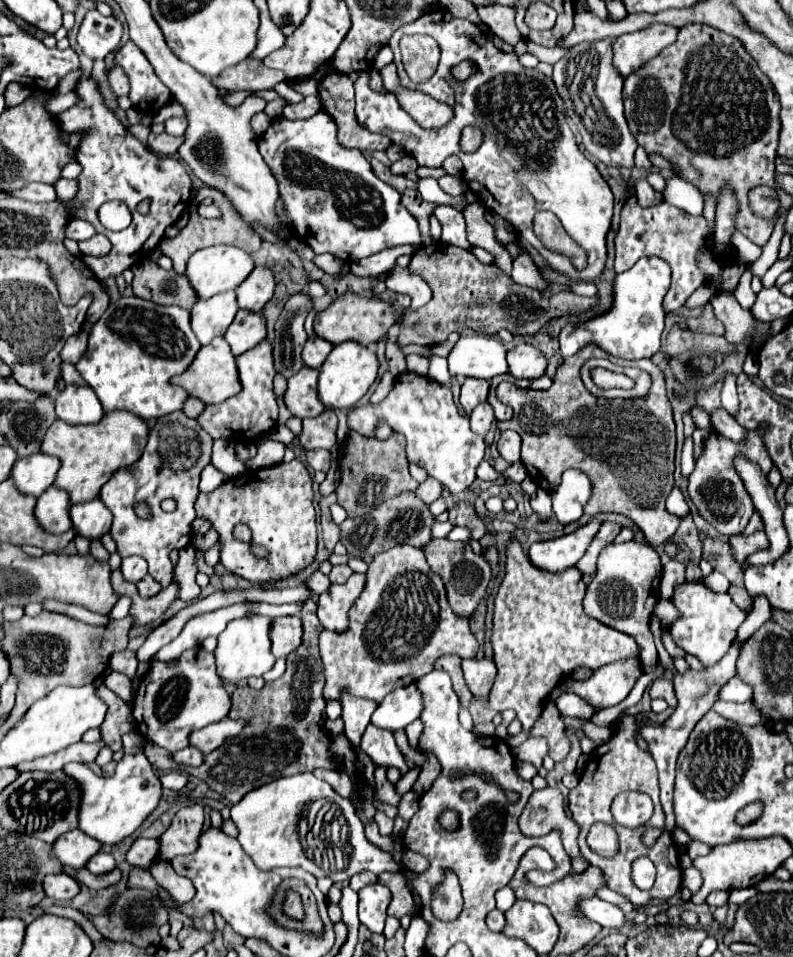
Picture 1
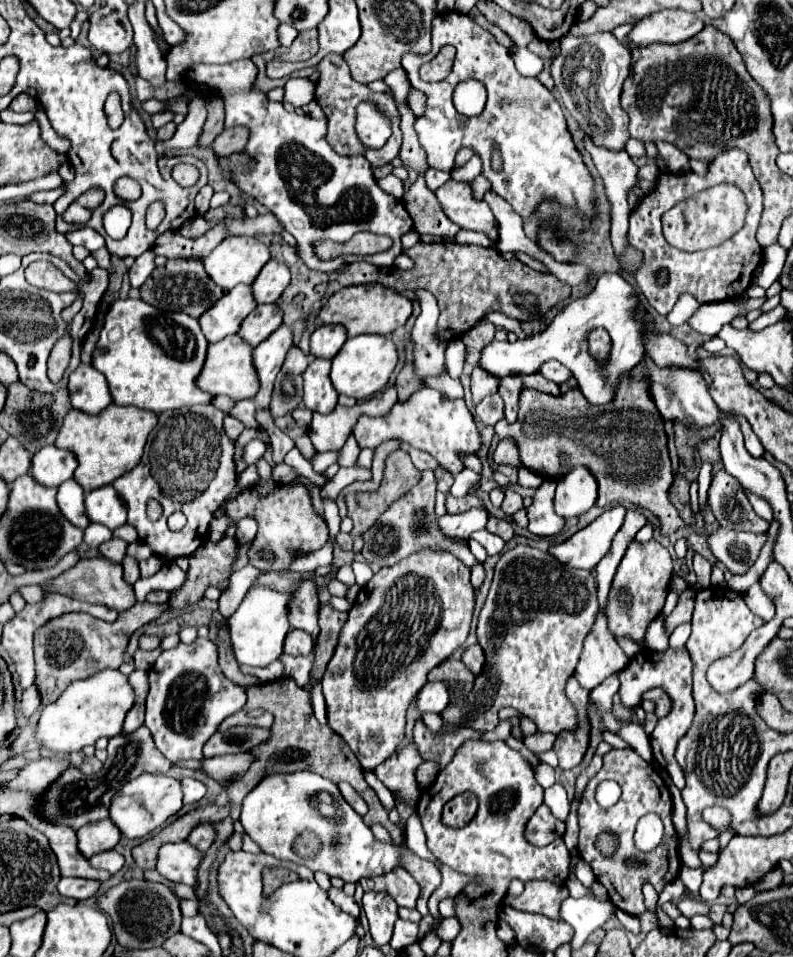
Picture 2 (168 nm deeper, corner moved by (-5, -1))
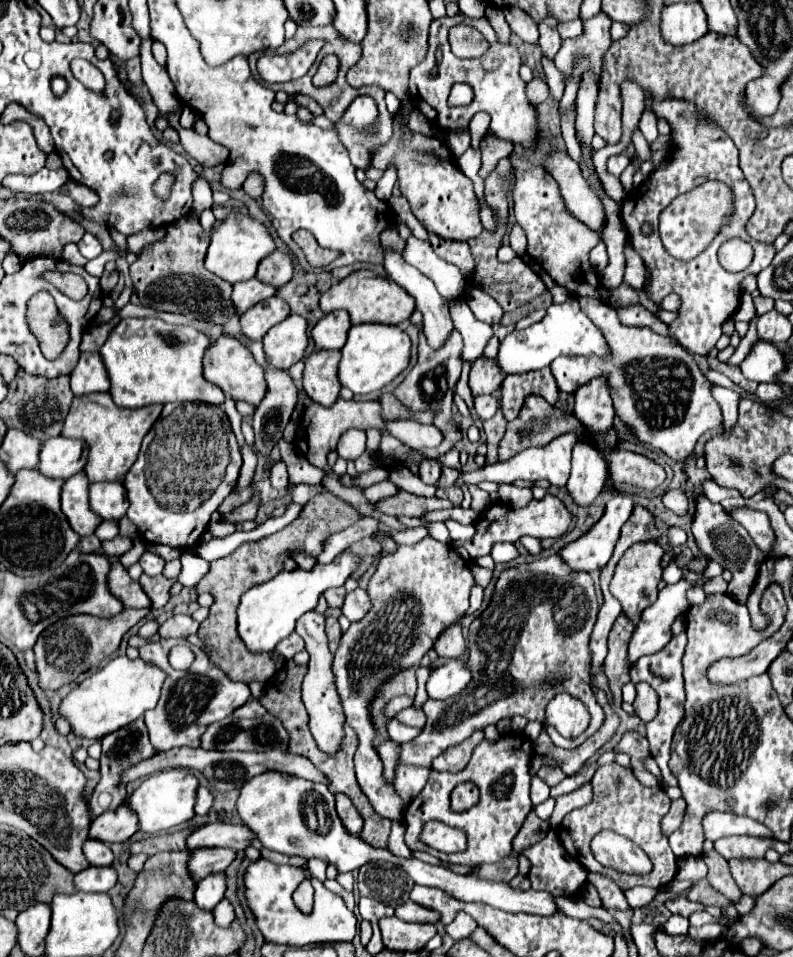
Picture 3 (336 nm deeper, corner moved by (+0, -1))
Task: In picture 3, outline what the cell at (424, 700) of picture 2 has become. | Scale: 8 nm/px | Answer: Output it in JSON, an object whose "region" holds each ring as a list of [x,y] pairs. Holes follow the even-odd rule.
{"region":[[[448,660],[448,664],[436,668],[430,672],[428,678],[428,696],[434,700],[450,698],[458,692],[462,692],[468,682],[472,680],[472,672],[466,660]]]}

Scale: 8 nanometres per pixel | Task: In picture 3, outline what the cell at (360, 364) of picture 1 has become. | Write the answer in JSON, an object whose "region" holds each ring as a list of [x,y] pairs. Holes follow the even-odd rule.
{"region":[[[358,324],[348,332],[348,342],[342,348],[342,360],[338,366],[338,376],[342,386],[350,388],[354,394],[370,394],[388,386],[410,362],[410,336],[394,324]]]}

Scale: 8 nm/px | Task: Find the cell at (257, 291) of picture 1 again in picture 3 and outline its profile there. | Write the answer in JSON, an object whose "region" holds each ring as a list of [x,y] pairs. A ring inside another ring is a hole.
{"region":[[[274,250],[270,256],[266,256],[260,262],[256,276],[260,280],[264,280],[266,284],[272,284],[272,286],[280,288],[292,278],[292,270],[294,270],[294,262],[292,262],[290,254]]]}

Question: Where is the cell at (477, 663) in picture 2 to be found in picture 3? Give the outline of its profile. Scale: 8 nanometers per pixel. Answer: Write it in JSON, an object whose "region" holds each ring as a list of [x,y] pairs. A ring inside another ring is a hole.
{"region":[[[460,622],[448,626],[440,638],[434,642],[434,650],[438,656],[442,658],[460,658],[466,650],[466,642],[464,642],[464,636],[462,636],[462,626]]]}

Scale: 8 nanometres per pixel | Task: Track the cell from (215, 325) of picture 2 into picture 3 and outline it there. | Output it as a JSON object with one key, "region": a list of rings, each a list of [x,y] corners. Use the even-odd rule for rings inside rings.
{"region":[[[250,278],[250,280],[234,284],[232,302],[236,304],[238,312],[244,312],[244,310],[252,308],[254,304],[258,304],[274,294],[276,294],[276,288],[272,284],[264,284],[258,278]]]}

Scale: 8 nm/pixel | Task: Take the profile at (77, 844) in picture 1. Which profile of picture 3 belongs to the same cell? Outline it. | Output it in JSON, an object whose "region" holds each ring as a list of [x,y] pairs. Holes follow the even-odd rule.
{"region":[[[120,804],[116,810],[100,814],[90,826],[90,838],[108,844],[126,842],[134,832],[138,832],[138,816],[128,808],[128,804]]]}

